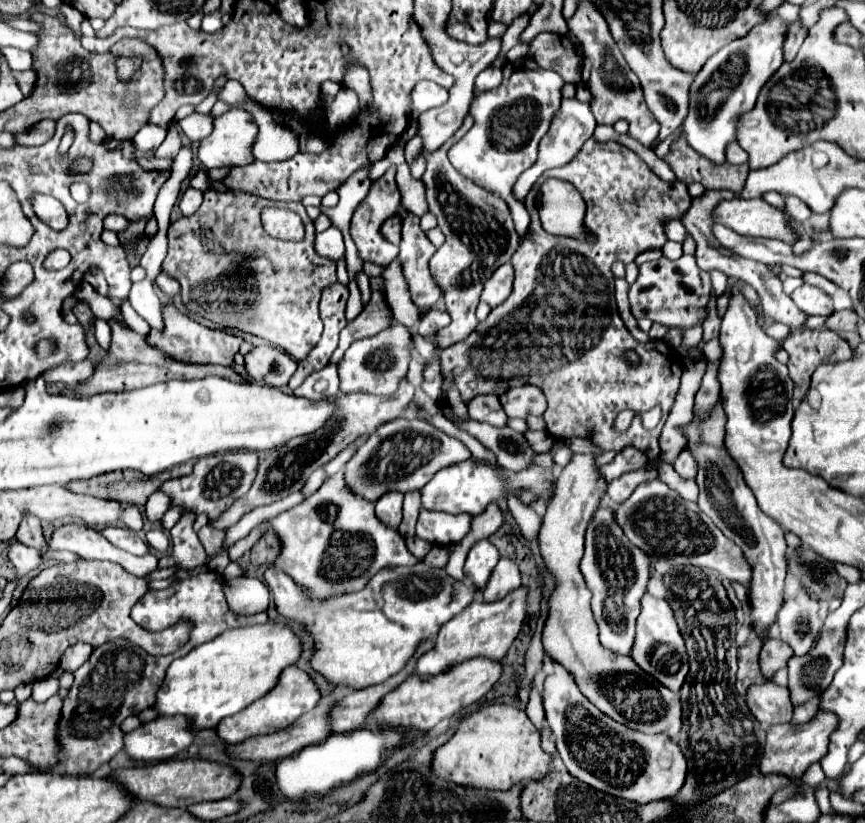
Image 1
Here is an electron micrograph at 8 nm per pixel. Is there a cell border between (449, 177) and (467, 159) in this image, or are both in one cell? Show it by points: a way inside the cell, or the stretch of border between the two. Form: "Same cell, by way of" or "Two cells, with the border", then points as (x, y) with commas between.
Two cells, with the border (475, 121), (469, 132), (448, 151), (448, 157), (453, 168), (458, 170), (459, 174), (462, 174), (465, 178), (470, 178), (477, 186), (491, 192)

